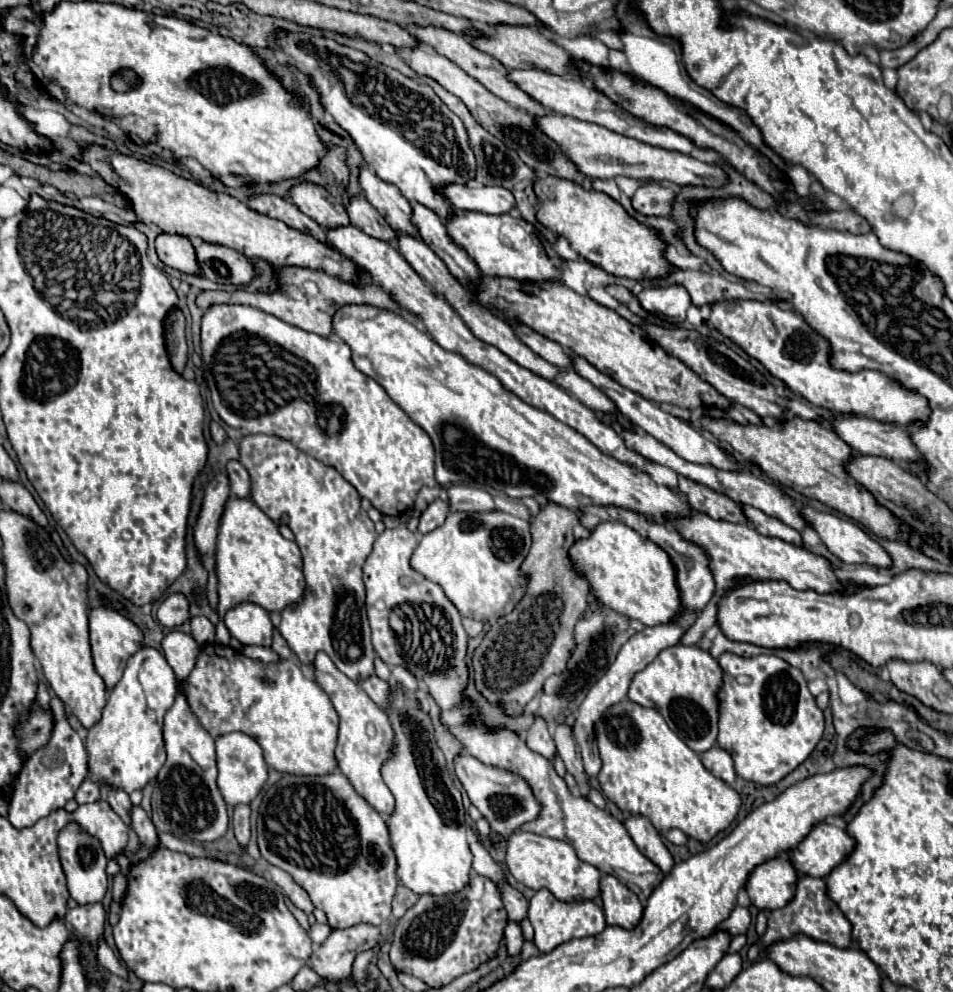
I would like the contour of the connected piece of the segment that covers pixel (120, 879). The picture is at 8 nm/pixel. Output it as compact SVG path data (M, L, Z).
M119 873L113 877L113 884L112 884L112 899L117 902L121 903L123 900L125 891L127 889L127 880L125 875Z

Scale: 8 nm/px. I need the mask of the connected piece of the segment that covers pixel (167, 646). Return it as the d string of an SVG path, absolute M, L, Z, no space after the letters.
M173 631L163 639L161 648L167 662L175 671L175 677L179 681L185 681L189 677L189 673L193 671L193 667L197 663L197 655L201 651L197 641L187 633Z

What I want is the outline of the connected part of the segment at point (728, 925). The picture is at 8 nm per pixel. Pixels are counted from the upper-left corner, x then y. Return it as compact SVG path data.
M737 905L737 907L731 911L729 919L725 919L725 921L717 927L717 931L725 931L725 933L729 933L729 935L745 935L749 923L751 923L749 909Z

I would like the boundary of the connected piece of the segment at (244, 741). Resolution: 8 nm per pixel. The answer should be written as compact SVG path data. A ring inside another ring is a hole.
M245 733L219 735L219 737L215 737L215 745L219 749L219 755L217 755L217 767L219 767L217 785L219 785L223 799L227 801L227 805L251 803L267 781L267 761L263 757L261 745Z

